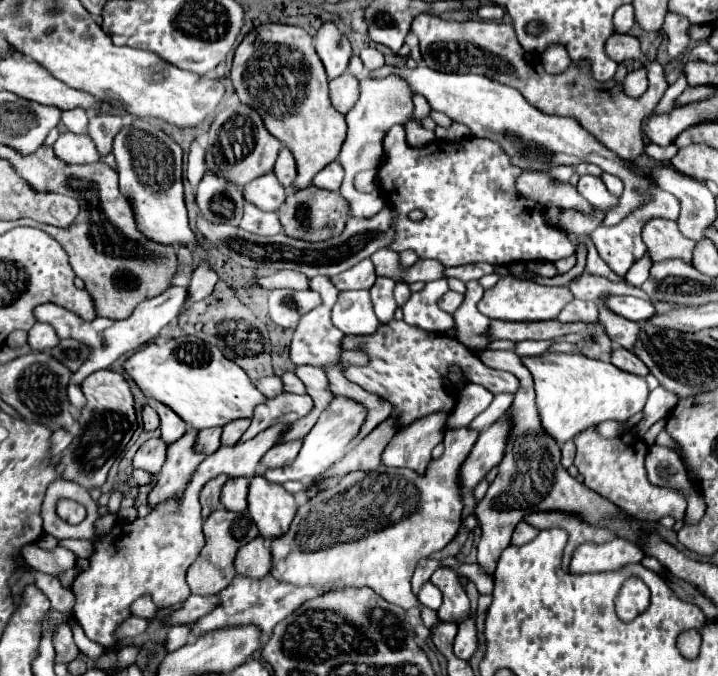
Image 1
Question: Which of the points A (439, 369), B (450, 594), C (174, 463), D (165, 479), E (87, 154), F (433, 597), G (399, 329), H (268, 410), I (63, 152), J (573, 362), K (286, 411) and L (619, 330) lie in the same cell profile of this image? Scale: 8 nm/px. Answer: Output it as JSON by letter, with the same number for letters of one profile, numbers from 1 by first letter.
{"A":1,"B":2,"C":3,"D":3,"E":4,"F":5,"G":1,"H":6,"I":4,"J":7,"K":6,"L":8}

